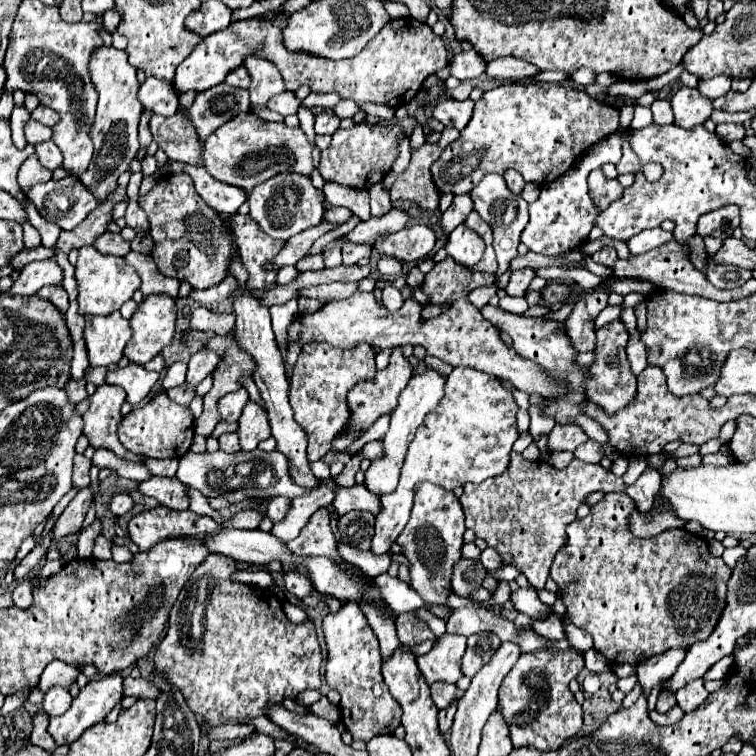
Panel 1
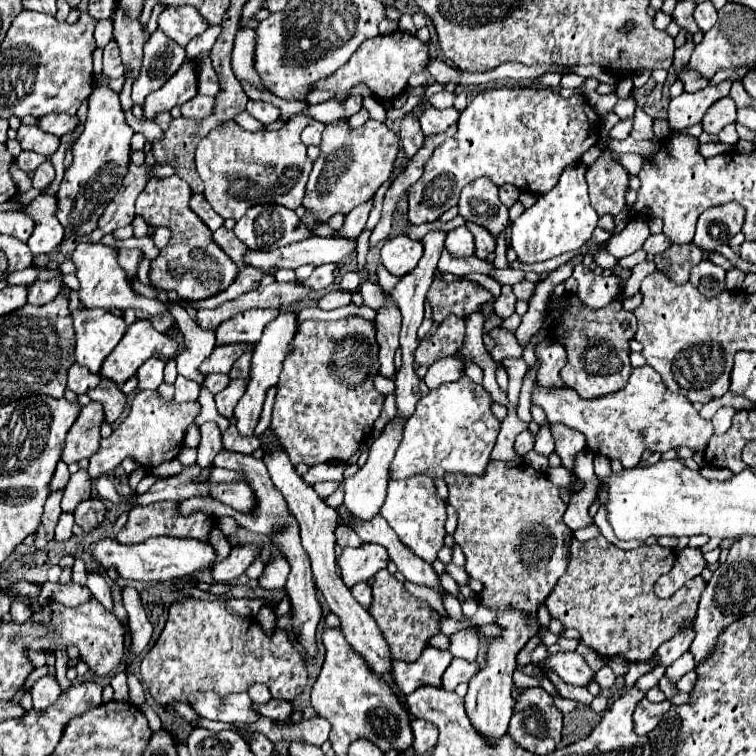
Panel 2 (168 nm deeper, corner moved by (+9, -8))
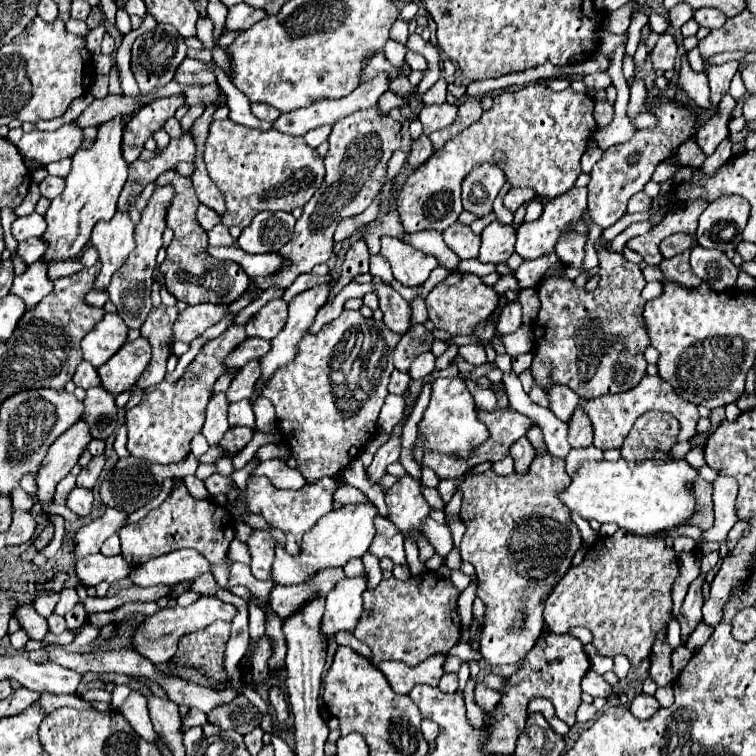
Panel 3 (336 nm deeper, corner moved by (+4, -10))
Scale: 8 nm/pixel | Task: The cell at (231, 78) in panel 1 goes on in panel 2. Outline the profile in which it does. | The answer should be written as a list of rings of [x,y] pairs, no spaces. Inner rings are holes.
[[[198,57],[198,93],[216,97],[220,93],[220,81],[216,77],[216,71],[212,69],[212,63],[208,57]]]

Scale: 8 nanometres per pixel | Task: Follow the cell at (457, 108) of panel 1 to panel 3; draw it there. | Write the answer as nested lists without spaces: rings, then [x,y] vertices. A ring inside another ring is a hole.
[[[441,103],[441,105],[423,105],[417,119],[423,123],[423,133],[429,135],[433,131],[439,131],[455,121],[457,105]]]

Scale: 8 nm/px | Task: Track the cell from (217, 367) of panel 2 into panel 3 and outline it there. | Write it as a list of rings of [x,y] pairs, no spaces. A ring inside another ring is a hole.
[[[247,337],[227,359],[227,369],[235,371],[241,369],[245,363],[249,363],[251,359],[259,359],[263,355],[267,355],[267,351],[271,351],[271,341],[265,339],[257,339],[257,337]]]

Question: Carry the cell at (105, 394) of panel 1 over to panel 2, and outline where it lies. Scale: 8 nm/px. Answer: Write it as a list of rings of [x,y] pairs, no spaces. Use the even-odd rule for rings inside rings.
[[[98,401],[88,403],[82,407],[76,423],[72,425],[64,451],[62,451],[62,461],[66,463],[78,463],[80,459],[90,459],[96,449],[100,449],[100,427],[104,423],[104,407],[98,405]]]

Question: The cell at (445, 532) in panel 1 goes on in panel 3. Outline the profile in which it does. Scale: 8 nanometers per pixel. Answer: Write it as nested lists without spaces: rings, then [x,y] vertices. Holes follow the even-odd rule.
[[[405,475],[405,477],[399,477],[399,483],[395,483],[387,493],[385,493],[385,503],[387,503],[387,509],[389,509],[389,519],[399,527],[399,531],[403,535],[407,535],[409,531],[415,531],[415,539],[421,535],[421,521],[429,515],[429,505],[427,501],[423,499],[421,495],[421,485],[419,481],[415,481],[411,475]]]

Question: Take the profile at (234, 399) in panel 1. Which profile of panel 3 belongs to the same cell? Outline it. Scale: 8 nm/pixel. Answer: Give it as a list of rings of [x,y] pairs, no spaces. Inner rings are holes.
[[[253,359],[235,375],[235,379],[227,391],[227,399],[231,403],[241,401],[241,399],[251,399],[255,393],[255,385],[257,385],[259,377],[261,377],[261,365],[257,359]]]

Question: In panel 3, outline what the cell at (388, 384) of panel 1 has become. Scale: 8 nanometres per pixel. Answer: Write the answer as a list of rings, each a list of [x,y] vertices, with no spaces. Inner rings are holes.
[[[373,279],[375,283],[375,293],[379,297],[379,309],[383,311],[383,321],[385,325],[403,335],[405,331],[409,331],[411,323],[409,323],[409,303],[387,283],[383,283],[381,279]]]

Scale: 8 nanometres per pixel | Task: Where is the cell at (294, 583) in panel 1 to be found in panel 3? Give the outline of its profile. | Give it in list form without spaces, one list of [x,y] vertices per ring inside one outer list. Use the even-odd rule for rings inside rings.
[[[253,529],[245,545],[251,555],[251,573],[257,579],[267,581],[271,575],[271,563],[275,557],[275,541],[271,533],[265,529]]]

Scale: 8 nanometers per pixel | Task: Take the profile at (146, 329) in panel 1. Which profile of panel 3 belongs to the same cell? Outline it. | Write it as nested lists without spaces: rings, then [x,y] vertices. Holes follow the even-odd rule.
[[[139,337],[137,341],[127,341],[105,365],[97,369],[101,387],[111,395],[129,391],[131,385],[145,371],[149,359],[151,359],[151,347],[147,339]]]

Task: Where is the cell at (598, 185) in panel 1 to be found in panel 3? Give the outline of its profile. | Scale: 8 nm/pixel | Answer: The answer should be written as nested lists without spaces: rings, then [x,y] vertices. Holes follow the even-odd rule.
[[[663,97],[653,99],[649,105],[649,113],[653,113],[657,117],[657,127],[635,131],[635,135],[629,141],[609,147],[603,153],[601,161],[595,163],[595,167],[591,171],[591,181],[587,185],[589,215],[603,229],[611,227],[625,215],[627,201],[631,199],[631,195],[641,191],[645,187],[645,183],[651,181],[655,167],[659,163],[663,163],[665,159],[669,159],[671,155],[675,155],[679,145],[685,143],[687,139],[693,139],[693,135],[695,135],[695,125],[697,125],[699,117],[695,113],[691,113],[689,109],[681,107],[679,103],[675,103],[673,99],[663,99]]]

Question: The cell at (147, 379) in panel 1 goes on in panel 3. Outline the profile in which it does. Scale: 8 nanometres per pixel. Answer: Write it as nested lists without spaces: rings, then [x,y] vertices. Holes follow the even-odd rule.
[[[103,387],[87,389],[83,403],[85,411],[81,419],[89,423],[89,433],[93,439],[107,439],[117,431],[117,407],[111,393],[107,393]]]

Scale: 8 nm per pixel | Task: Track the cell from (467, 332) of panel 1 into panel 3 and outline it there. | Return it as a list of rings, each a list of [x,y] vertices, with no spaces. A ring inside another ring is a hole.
[[[645,375],[637,387],[625,391],[625,393],[617,393],[617,395],[603,395],[591,401],[583,401],[579,405],[593,421],[593,429],[595,429],[595,439],[593,445],[601,451],[605,449],[613,449],[613,447],[621,447],[623,439],[627,437],[627,433],[631,431],[633,423],[637,417],[641,417],[645,411],[649,409],[661,409],[661,411],[669,411],[677,417],[677,421],[681,423],[681,431],[679,431],[679,441],[689,441],[695,435],[695,427],[699,421],[699,413],[697,413],[697,405],[681,399],[673,387],[669,387],[669,383],[665,383],[665,379],[661,379],[659,375]]]

